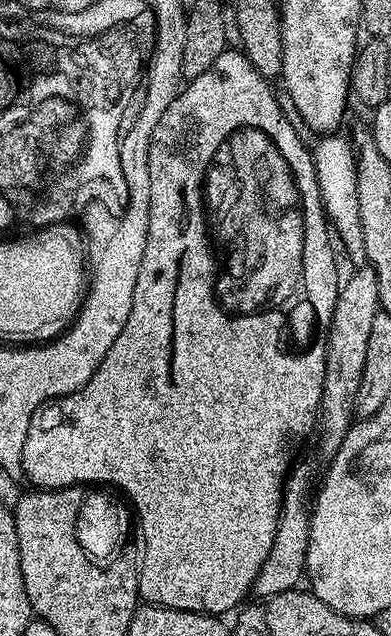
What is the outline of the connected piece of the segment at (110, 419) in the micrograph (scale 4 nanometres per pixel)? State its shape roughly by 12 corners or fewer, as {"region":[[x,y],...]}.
{"region":[[229,49],[150,137],[134,305],[20,469],[224,617],[318,423],[342,274]]}

